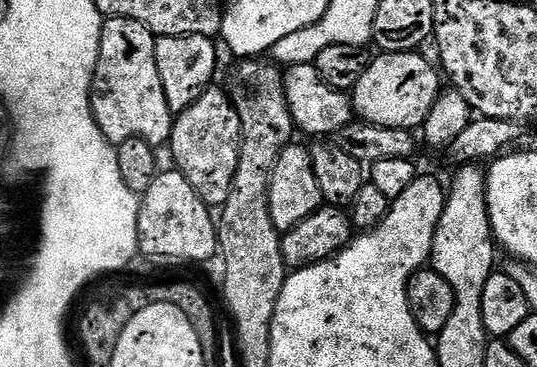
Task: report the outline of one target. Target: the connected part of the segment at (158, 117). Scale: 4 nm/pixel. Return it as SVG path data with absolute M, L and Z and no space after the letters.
M106 18L101 25L99 41L99 57L93 74L93 84L89 90L89 104L93 107L93 116L110 143L116 145L128 139L142 139L153 148L166 146L173 132L175 113L167 105L167 97L163 93L163 81L159 81L159 65L155 61L157 39L139 21L130 19Z

